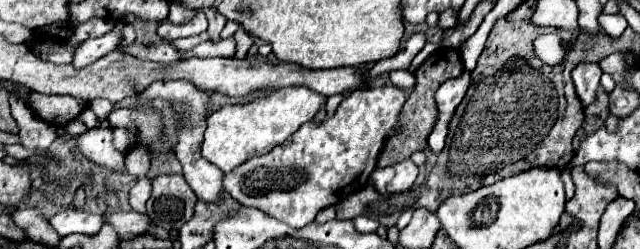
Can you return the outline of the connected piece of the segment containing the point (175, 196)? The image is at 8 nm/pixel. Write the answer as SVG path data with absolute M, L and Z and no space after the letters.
M160 174L152 180L152 194L146 202L146 210L156 226L172 230L182 228L182 224L192 218L196 200L198 198L186 184L184 176Z

